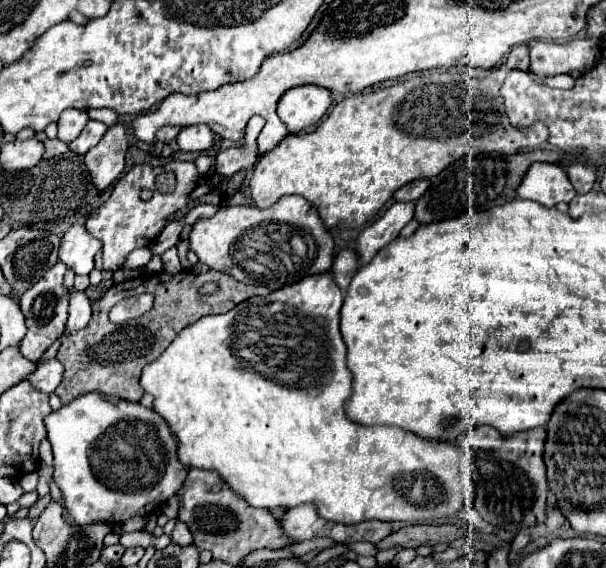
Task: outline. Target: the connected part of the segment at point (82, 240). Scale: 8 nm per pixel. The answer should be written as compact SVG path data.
M72 225L62 237L58 255L60 261L76 275L90 275L94 269L94 257L100 249L102 241L88 233L84 225Z

